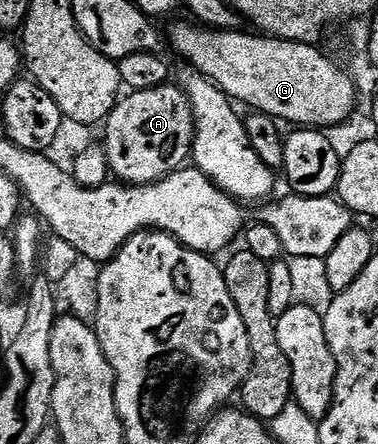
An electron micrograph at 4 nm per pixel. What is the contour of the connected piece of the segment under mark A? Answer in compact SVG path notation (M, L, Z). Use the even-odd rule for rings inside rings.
M166 85L146 91L130 90L128 94L118 102L103 124L103 146L110 172L120 182L144 185L182 170L193 149L193 110L185 92L180 86Z

